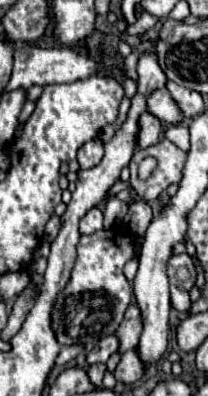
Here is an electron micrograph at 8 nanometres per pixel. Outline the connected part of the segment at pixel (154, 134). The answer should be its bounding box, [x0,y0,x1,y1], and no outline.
[138,112,164,148]

